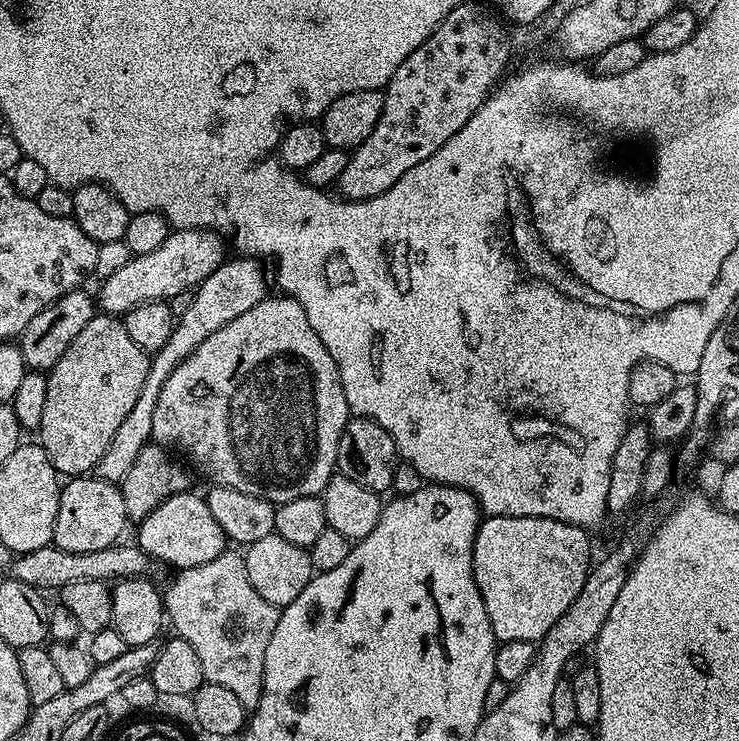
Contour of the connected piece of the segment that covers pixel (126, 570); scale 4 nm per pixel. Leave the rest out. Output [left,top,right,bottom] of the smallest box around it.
[10,542,150,590]

